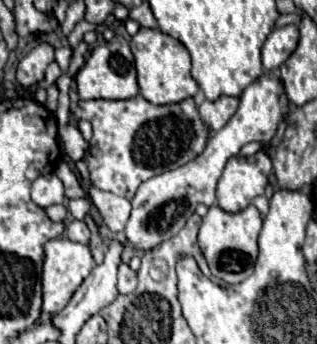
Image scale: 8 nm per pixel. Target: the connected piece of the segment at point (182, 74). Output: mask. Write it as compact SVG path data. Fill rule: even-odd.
M139 28L139 32L131 38L131 52L135 56L135 68L137 68L137 82L139 82L139 94L149 100L151 104L163 106L163 104L177 104L185 98L193 98L199 88L197 82L191 78L191 60L187 48L173 40L171 36L163 34L157 28Z

